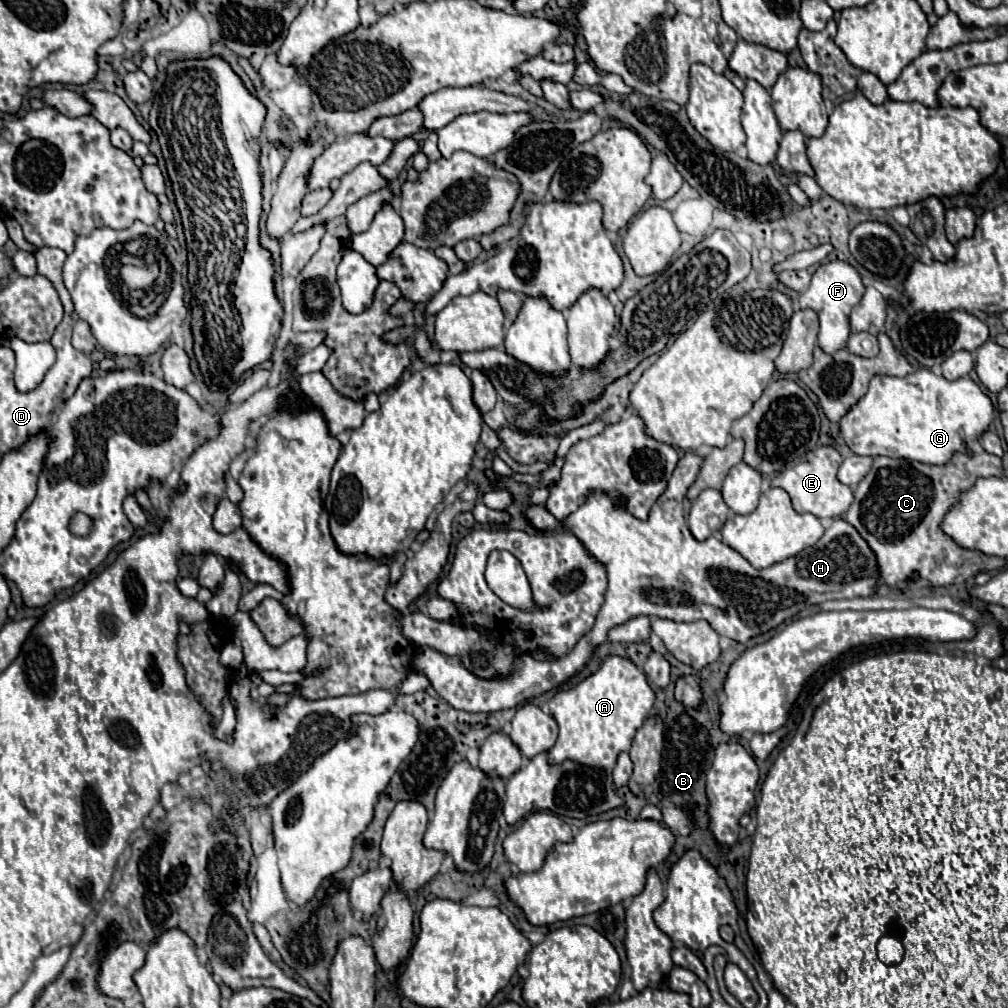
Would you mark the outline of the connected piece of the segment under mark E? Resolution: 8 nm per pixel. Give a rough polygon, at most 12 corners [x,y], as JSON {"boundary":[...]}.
{"boundary":[[832,446],[810,450],[774,476],[798,514],[829,519],[852,504],[836,478],[842,456]]}

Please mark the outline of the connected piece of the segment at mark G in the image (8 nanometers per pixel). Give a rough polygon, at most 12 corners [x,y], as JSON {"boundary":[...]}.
{"boundary":[[876,376],[840,420],[860,456],[944,466],[994,418],[968,376]]}

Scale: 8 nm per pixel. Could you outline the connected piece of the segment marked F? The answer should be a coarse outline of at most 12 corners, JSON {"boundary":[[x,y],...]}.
{"boundary":[[824,262],[800,296],[820,318],[818,346],[846,348],[848,316],[864,296],[846,262]]}

